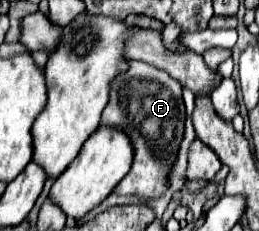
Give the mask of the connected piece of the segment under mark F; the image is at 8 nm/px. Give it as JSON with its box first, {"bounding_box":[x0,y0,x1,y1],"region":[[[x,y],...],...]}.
{"bounding_box":[100,60,186,198],"region":[[[130,60],[128,74],[118,76],[112,84],[110,102],[104,108],[100,122],[100,126],[116,126],[126,130],[134,142],[136,154],[132,170],[114,188],[116,194],[138,194],[144,198],[156,198],[166,190],[166,178],[182,142],[184,120],[186,110],[182,102],[180,84],[160,68],[154,68],[138,60]]]}

